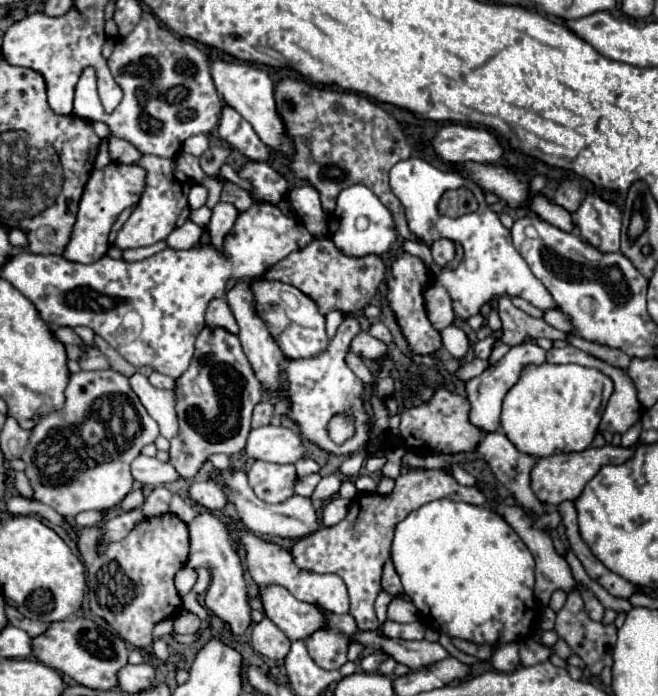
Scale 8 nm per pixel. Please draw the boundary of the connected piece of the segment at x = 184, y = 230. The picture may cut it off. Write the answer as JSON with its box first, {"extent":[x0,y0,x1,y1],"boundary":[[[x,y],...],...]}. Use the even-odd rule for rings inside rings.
{"extent":[166,220,204,250],"boundary":[[[186,220],[180,228],[176,228],[176,230],[166,238],[166,244],[168,244],[168,248],[174,248],[174,250],[192,248],[192,246],[198,244],[202,230],[204,230],[204,228],[200,228],[200,226],[194,224],[192,220]]]}

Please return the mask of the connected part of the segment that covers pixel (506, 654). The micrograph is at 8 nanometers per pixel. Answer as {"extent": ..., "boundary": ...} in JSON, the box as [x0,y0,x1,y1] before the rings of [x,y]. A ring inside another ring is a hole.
{"extent":[491,642,519,672],"boundary":[[[516,642],[496,648],[491,657],[491,665],[497,671],[512,672],[519,664],[519,645]]]}

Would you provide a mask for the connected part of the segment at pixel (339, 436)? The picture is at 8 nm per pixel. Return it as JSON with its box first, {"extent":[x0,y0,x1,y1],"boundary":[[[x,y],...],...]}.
{"extent":[328,416,354,444],"boundary":[[[344,416],[332,418],[328,430],[330,430],[330,438],[332,438],[336,444],[342,444],[344,440],[348,440],[348,438],[354,434],[352,420],[350,420],[350,418],[344,418]]]}

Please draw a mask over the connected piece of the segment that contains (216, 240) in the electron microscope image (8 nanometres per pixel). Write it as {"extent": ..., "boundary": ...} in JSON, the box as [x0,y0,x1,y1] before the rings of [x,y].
{"extent":[208,202,238,252],"boundary":[[[218,202],[212,208],[212,220],[208,224],[208,232],[212,234],[212,244],[220,252],[224,252],[224,236],[226,236],[226,232],[232,230],[236,218],[238,218],[238,210],[232,204]]]}

